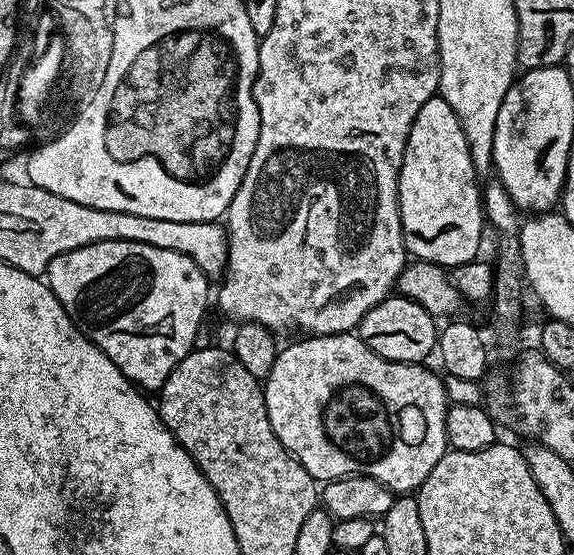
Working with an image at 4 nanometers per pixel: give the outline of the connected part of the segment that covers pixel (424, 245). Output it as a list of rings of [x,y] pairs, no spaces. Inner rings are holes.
[[[442,97],[425,101],[425,105],[421,105],[421,113],[417,113],[413,121],[413,129],[409,129],[403,164],[399,170],[399,212],[408,256],[452,269],[475,261],[480,254],[478,251],[485,228],[481,183],[475,177],[473,157],[469,155],[461,121]]]

